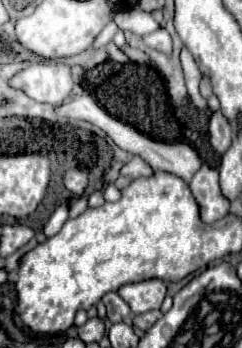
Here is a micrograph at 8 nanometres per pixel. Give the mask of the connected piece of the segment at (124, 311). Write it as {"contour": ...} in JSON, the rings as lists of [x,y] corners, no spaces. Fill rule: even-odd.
{"contour":[[[107,293],[103,297],[103,303],[107,307],[107,319],[111,323],[119,323],[119,321],[129,323],[131,321],[131,309],[117,293]]]}

